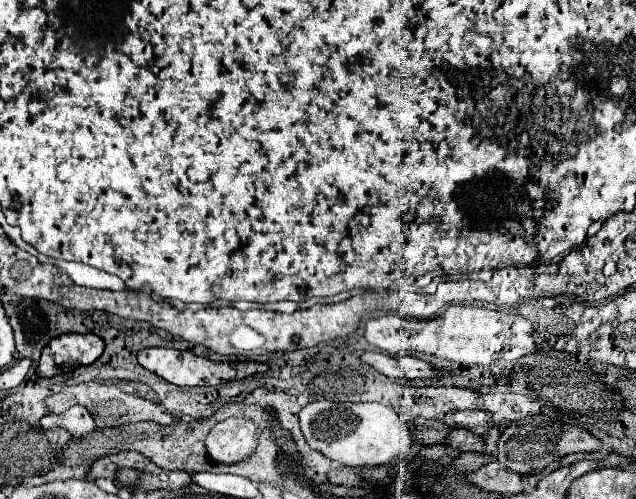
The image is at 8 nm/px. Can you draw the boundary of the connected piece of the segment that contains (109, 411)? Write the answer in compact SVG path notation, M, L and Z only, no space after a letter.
M79 383L79 385L71 385L71 387L63 387L63 391L51 395L45 399L45 407L47 407L47 413L55 413L55 415L61 415L63 411L67 411L69 407L73 405L83 405L89 409L89 413L93 415L95 419L95 425L99 429L105 429L105 427L119 427L119 425L125 425L125 423L137 423L137 421L155 421L159 425L169 425L173 423L175 415L171 413L165 413L159 405L147 401L147 399L141 399L137 395L127 395L123 393L119 387L115 385L105 385L105 383Z

